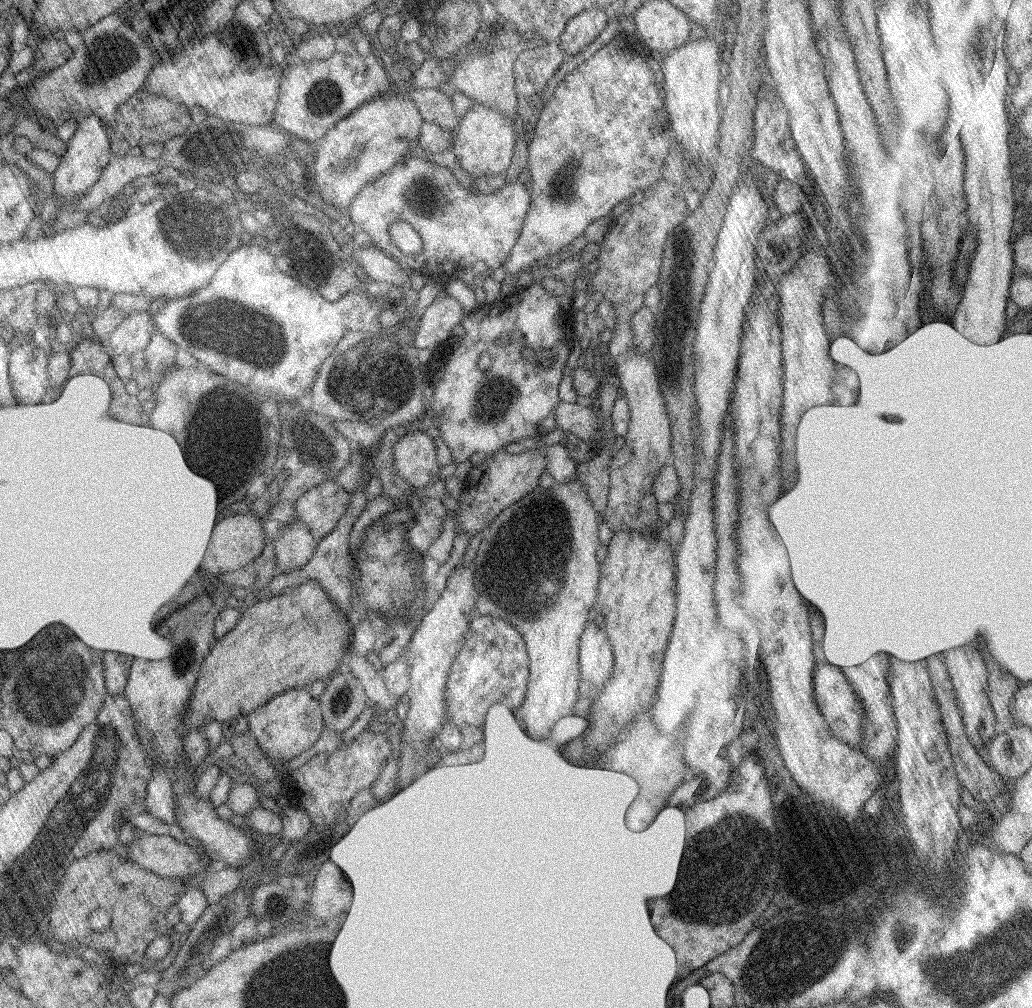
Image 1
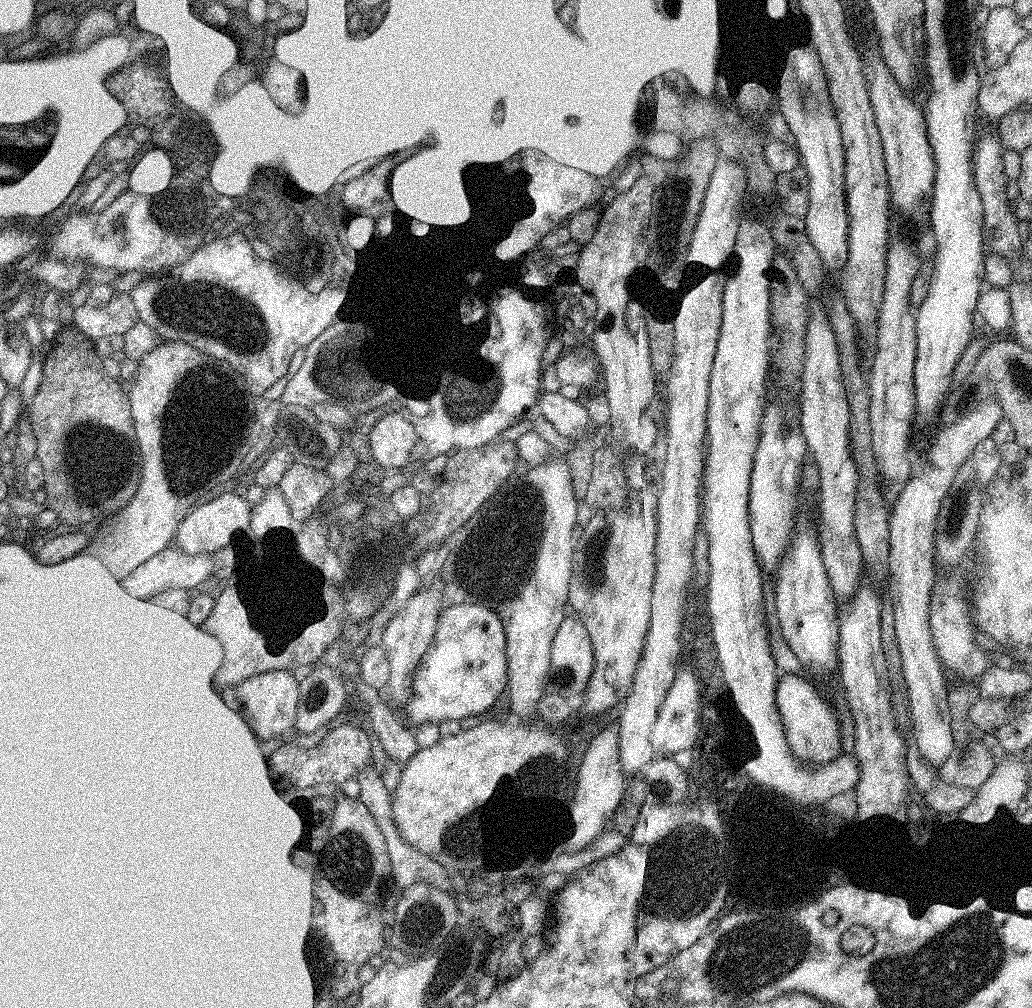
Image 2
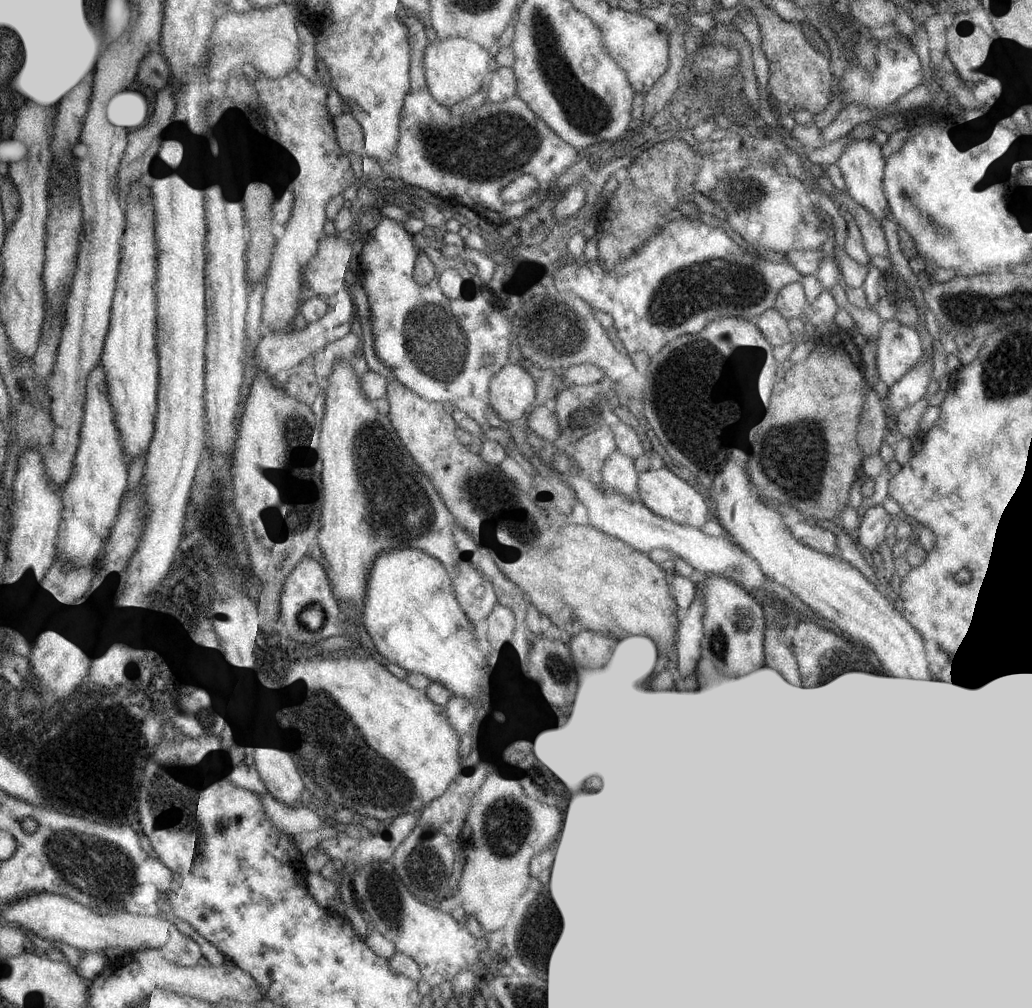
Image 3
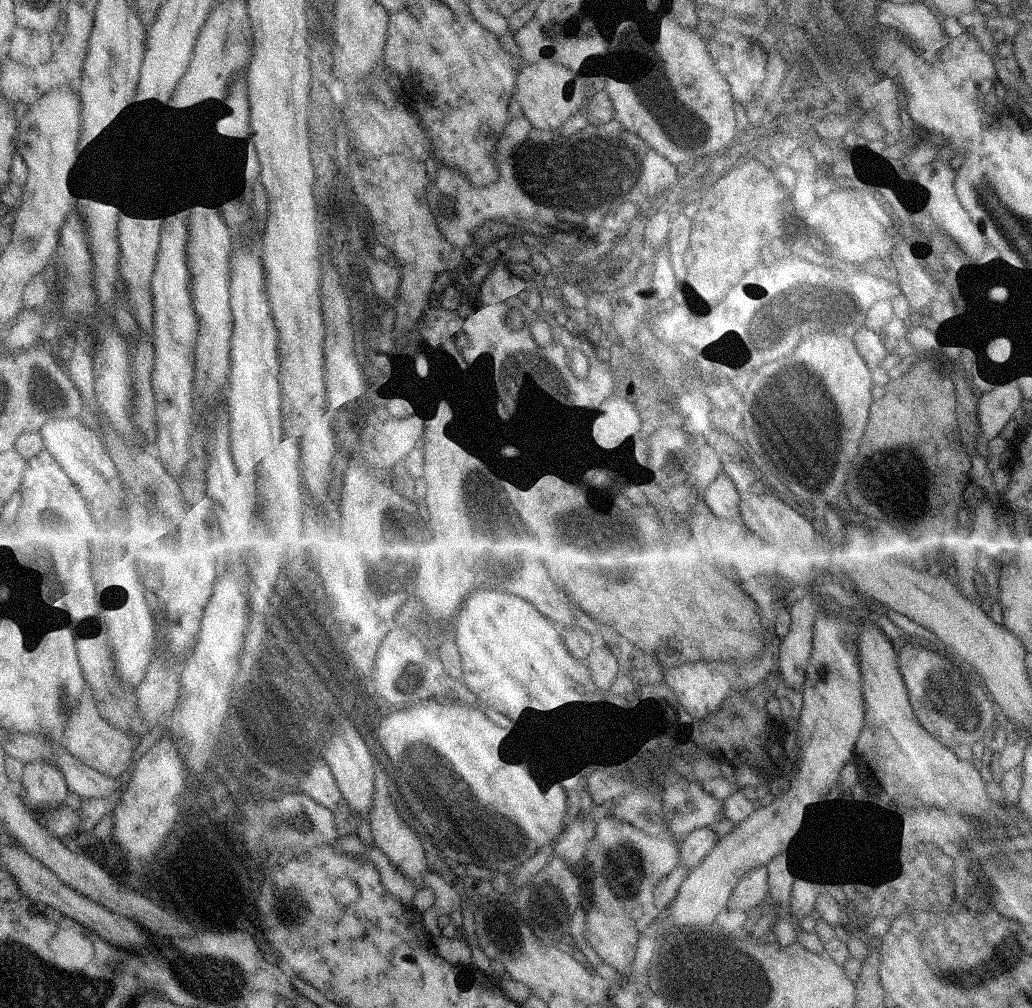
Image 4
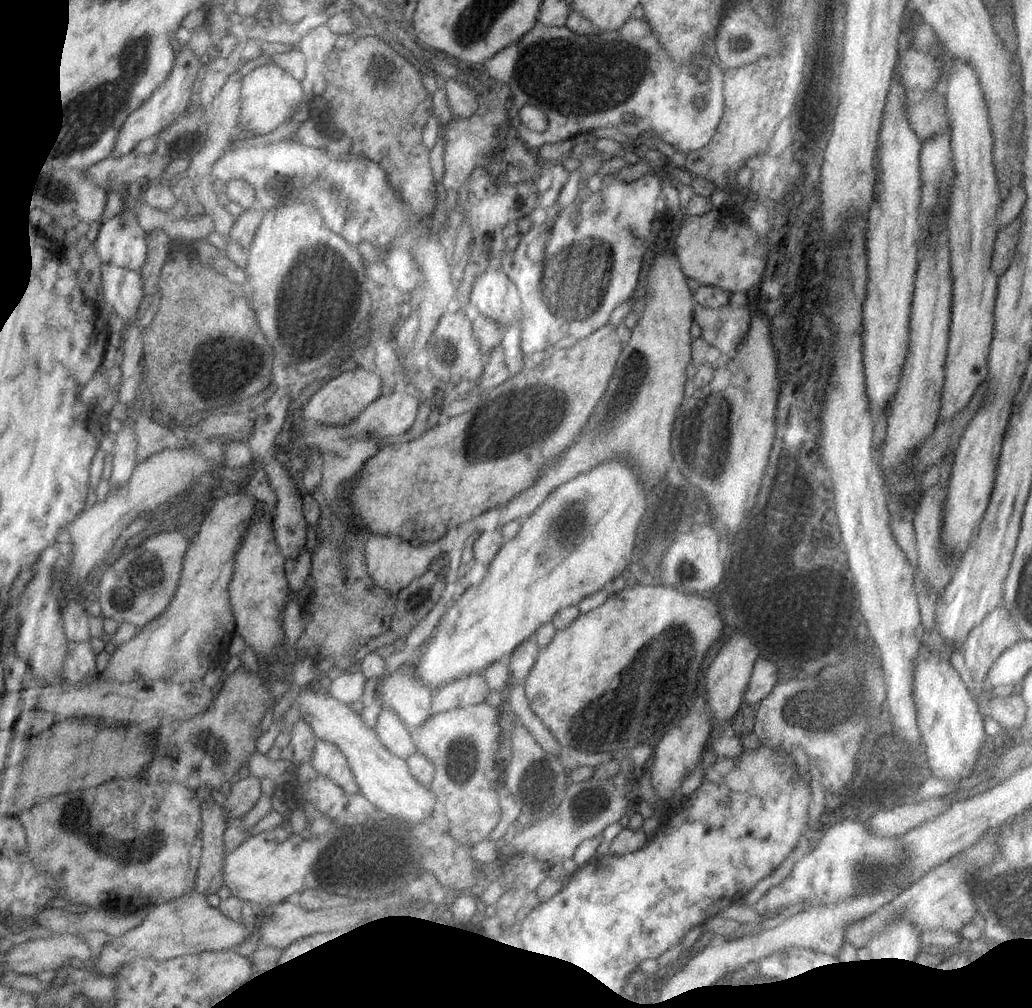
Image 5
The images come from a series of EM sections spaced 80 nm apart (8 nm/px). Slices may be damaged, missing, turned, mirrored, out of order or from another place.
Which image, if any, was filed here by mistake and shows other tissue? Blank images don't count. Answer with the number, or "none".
none

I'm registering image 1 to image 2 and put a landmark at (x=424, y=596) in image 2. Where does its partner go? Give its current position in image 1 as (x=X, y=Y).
(x=445, y=607)

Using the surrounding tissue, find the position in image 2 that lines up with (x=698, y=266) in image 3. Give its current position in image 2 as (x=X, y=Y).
(x=216, y=289)

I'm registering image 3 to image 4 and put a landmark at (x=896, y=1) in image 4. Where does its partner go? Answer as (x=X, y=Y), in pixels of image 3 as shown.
(x=804, y=3)

